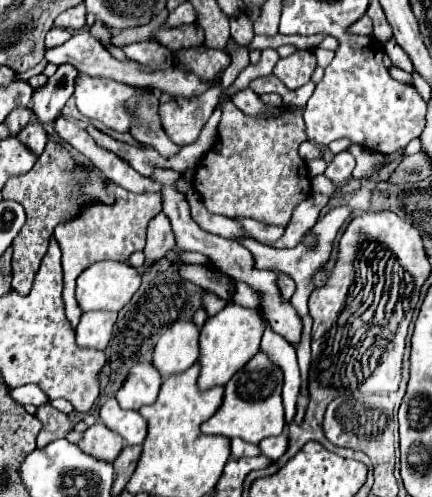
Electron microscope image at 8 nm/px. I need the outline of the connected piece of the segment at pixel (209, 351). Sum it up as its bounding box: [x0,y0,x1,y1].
[197,302,263,392]

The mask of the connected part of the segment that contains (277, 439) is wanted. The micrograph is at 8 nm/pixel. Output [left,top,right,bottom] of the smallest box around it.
[259,434,287,460]

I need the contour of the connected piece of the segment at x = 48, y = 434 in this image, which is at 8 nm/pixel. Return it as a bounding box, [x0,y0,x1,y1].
[35,402,73,446]

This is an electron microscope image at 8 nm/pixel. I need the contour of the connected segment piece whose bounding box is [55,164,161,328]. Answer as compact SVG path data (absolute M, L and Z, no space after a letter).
M75 164L71 170L71 176L79 186L85 186L89 176L99 176L103 180L105 190L109 190L115 196L115 204L103 204L97 200L91 200L87 206L79 210L75 218L69 218L67 222L57 224L55 228L55 238L61 244L63 250L63 302L65 302L65 314L75 328L81 316L81 310L75 300L75 280L77 276L89 266L95 264L97 260L119 260L125 262L133 252L145 248L145 230L147 222L161 212L161 194L159 192L149 192L149 194L135 194L127 192L125 188L117 186L109 178L101 174L93 164Z

